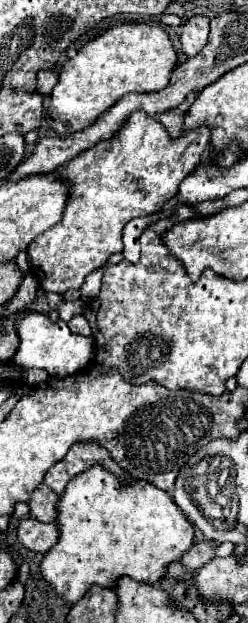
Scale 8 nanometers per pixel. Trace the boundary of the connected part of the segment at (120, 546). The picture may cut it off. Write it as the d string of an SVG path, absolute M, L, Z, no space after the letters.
M100 465L90 467L82 475L74 477L72 483L68 483L64 495L60 495L56 503L56 511L60 537L58 543L48 553L44 553L40 573L54 595L60 597L66 607L72 607L92 585L114 589L116 579L124 575L142 583L158 583L168 571L168 565L172 561L178 561L182 553L188 551L194 543L194 527L166 491L146 481L132 481L128 485L122 485Z

